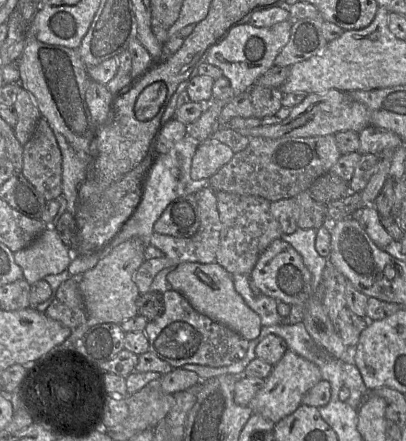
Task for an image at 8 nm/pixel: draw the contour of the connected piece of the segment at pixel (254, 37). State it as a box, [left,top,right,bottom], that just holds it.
[204,20,290,96]

